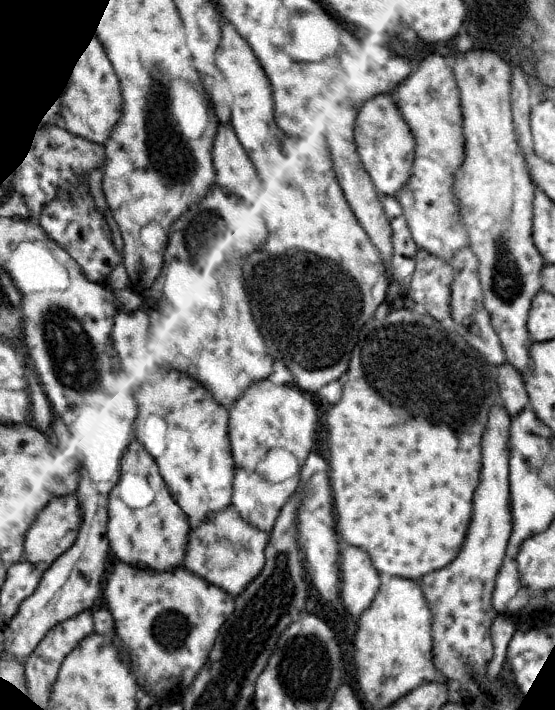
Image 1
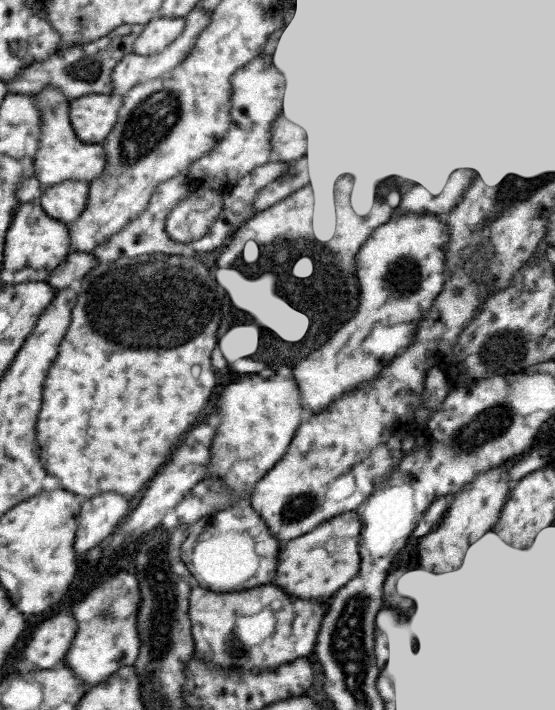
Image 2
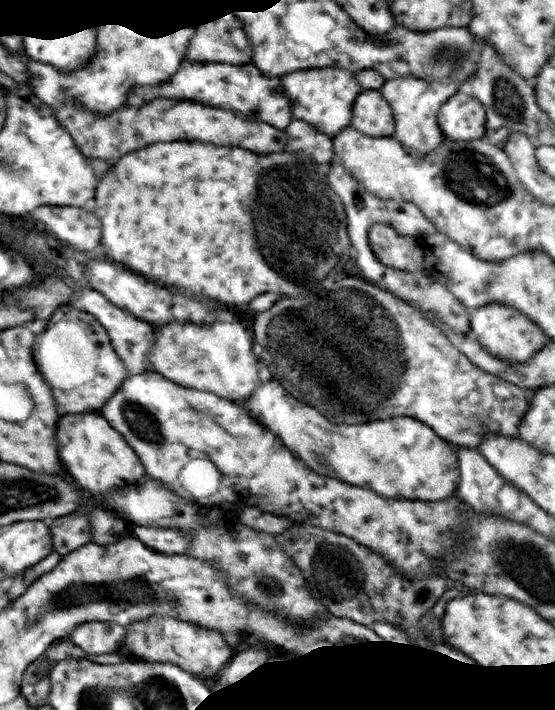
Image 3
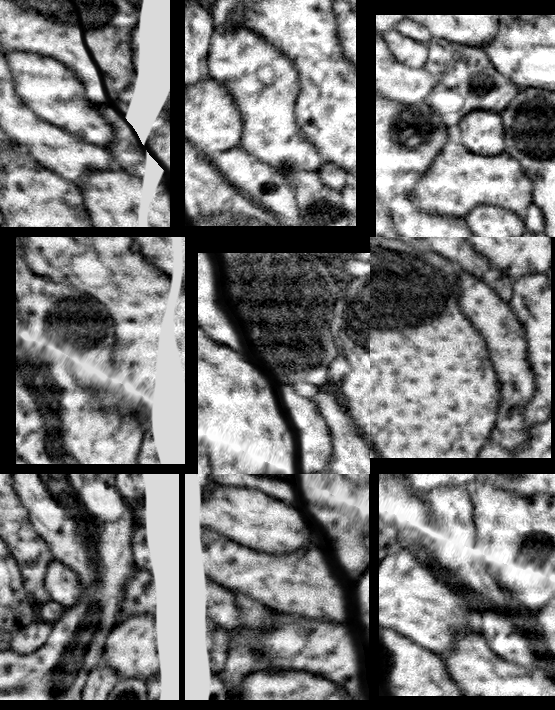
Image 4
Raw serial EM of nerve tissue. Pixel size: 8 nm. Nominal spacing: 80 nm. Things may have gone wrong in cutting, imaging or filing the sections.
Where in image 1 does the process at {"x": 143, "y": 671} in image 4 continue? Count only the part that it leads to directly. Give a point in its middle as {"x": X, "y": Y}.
{"x": 55, "y": 532}

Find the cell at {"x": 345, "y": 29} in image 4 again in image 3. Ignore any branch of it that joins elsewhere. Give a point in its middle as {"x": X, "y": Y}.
{"x": 520, "y": 151}

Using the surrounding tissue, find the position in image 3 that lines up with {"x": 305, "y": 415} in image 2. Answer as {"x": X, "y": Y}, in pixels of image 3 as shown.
{"x": 225, "y": 397}

